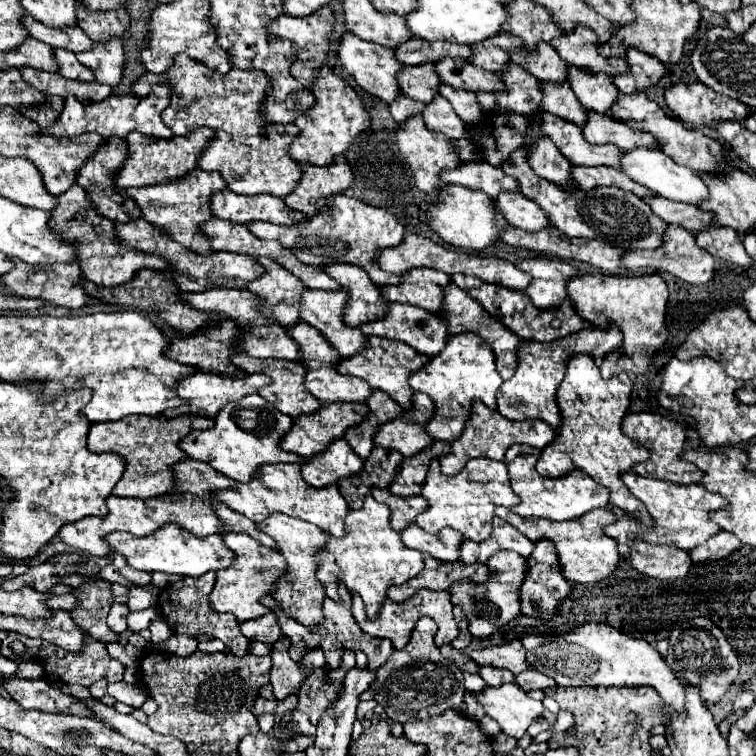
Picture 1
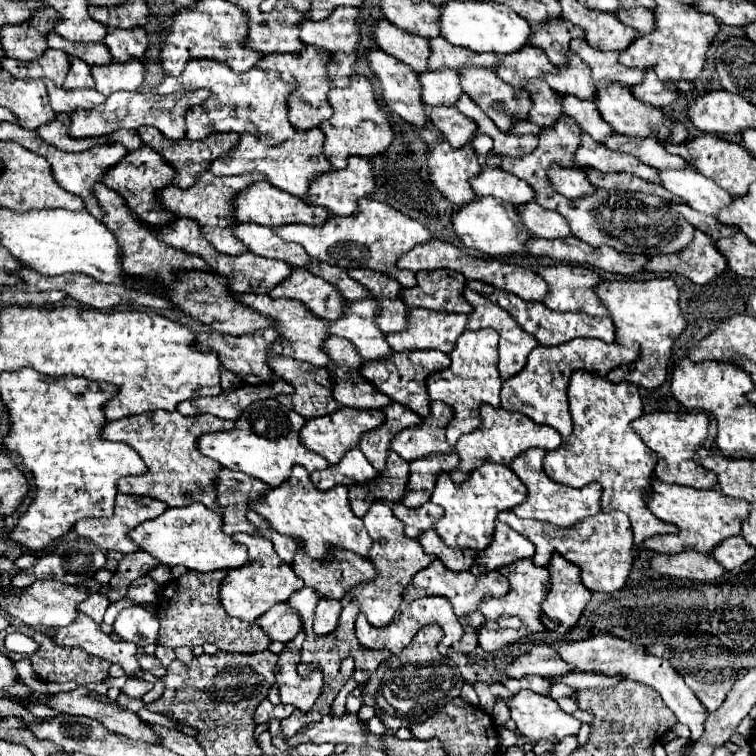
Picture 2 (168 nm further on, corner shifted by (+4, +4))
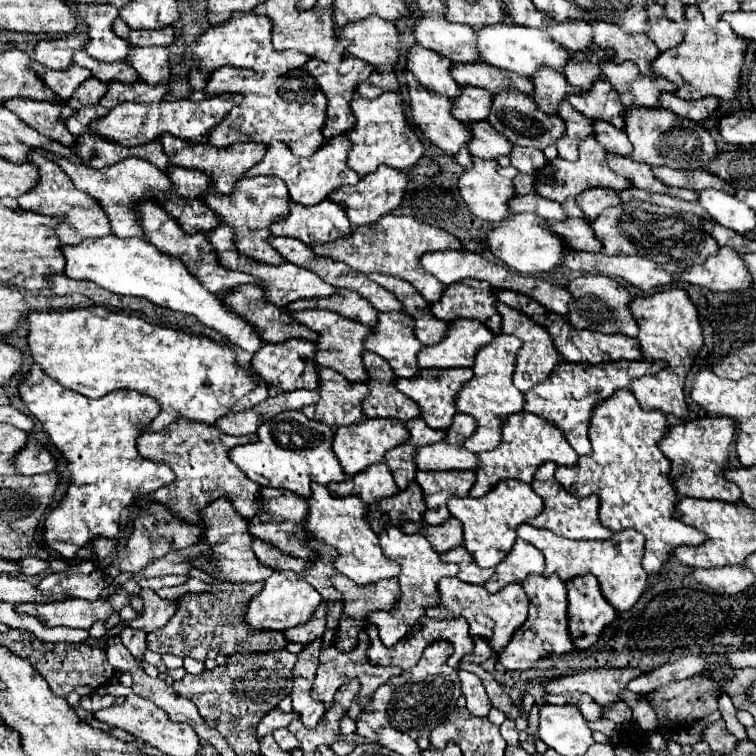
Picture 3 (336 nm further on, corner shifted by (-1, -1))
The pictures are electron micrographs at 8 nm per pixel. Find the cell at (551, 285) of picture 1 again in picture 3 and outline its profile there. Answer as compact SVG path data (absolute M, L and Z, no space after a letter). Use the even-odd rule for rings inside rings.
M581 276L565 286L571 292L571 302L569 302L569 314L567 320L575 328L585 328L585 330L595 330L603 334L625 334L635 338L637 336L637 324L627 308L631 294L613 278L607 276Z

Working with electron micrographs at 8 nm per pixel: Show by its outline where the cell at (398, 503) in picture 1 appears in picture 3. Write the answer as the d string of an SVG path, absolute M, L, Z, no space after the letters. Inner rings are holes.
M453 516L441 526L431 526L431 524L425 524L425 522L417 522L417 524L409 522L409 524L401 524L401 530L407 532L407 534L423 534L431 542L435 552L445 552L449 548L463 544L461 522Z

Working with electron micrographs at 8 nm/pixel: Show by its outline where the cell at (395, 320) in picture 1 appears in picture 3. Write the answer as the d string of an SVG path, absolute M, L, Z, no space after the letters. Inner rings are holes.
M453 320L441 344L423 346L417 362L421 368L459 368L473 366L479 346L491 342L493 332L479 320Z

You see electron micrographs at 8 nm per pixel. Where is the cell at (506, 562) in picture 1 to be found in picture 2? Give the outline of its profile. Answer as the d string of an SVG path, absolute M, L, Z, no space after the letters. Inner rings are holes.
M530 559L502 567L500 573L510 581L510 591L504 599L488 599L480 613L486 617L486 625L480 629L480 647L486 653L498 653L534 633L544 633L546 627L540 621L542 603L550 591L550 571L546 567L536 567Z

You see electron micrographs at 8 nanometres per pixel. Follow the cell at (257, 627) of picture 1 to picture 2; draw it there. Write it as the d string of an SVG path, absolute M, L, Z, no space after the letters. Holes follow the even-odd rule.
M278 603L276 607L272 607L272 611L268 611L268 615L256 619L256 623L260 623L260 627L264 627L268 635L272 635L272 641L282 643L292 641L302 631L300 613L288 603Z

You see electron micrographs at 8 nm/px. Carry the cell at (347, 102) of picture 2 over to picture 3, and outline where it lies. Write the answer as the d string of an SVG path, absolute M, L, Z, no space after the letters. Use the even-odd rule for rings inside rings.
M383 92L379 98L355 98L353 104L355 114L355 126L345 132L345 136L351 140L351 152L347 158L349 168L353 168L359 176L365 176L369 172L375 172L379 164L403 170L411 168L421 156L423 156L423 144L417 138L415 130L407 124L403 114L403 96L397 92Z

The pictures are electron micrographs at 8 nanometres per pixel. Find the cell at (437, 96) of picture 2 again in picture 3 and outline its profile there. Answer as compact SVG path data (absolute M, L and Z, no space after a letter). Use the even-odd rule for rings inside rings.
M463 84L459 88L461 96L453 100L453 116L465 124L485 120L493 102L493 94L485 92L483 88L473 88L469 84Z

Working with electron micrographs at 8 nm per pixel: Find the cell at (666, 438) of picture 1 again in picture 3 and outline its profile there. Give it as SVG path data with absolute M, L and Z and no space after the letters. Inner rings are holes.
M711 416L707 420L687 420L671 428L671 434L665 436L659 446L663 448L665 444L673 448L673 454L677 460L671 460L671 472L669 476L673 478L673 486L677 494L681 496L691 496L691 498L705 498L705 500L723 500L723 502L739 502L741 492L733 482L727 482L723 476L725 462L729 458L729 444L735 440L735 424L733 420L725 416ZM683 462L689 462L693 472L689 474L689 484L683 482L679 476L679 468Z

